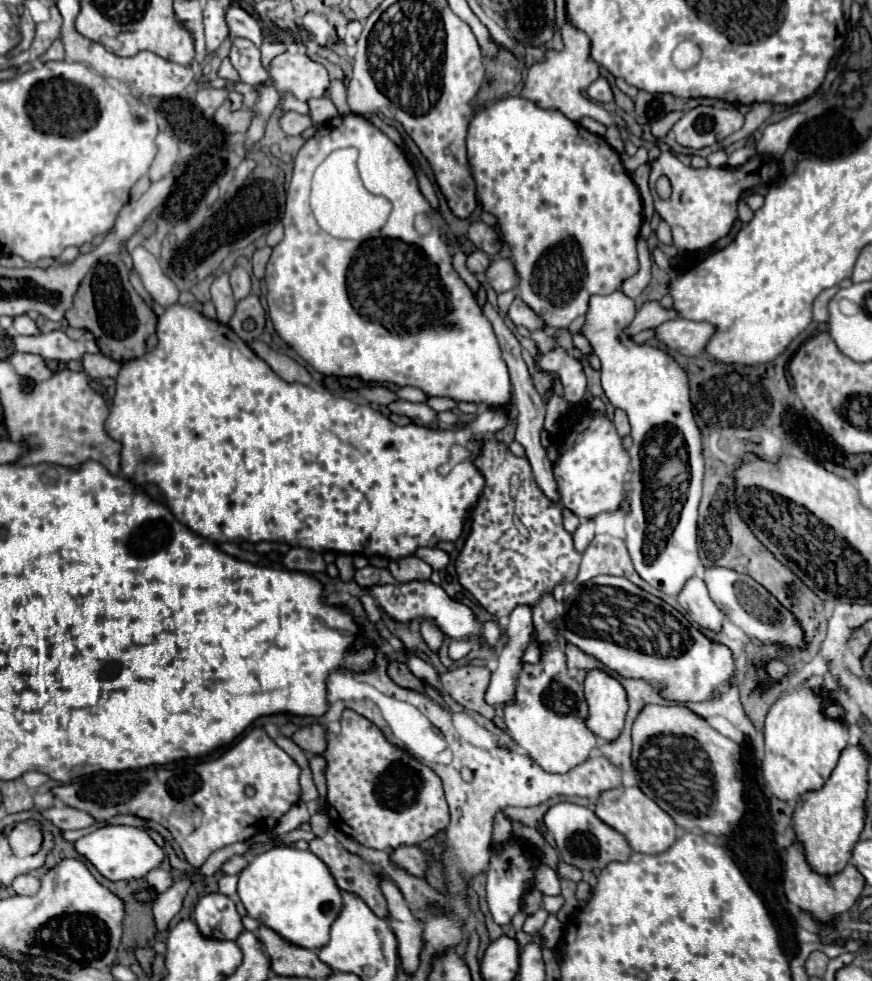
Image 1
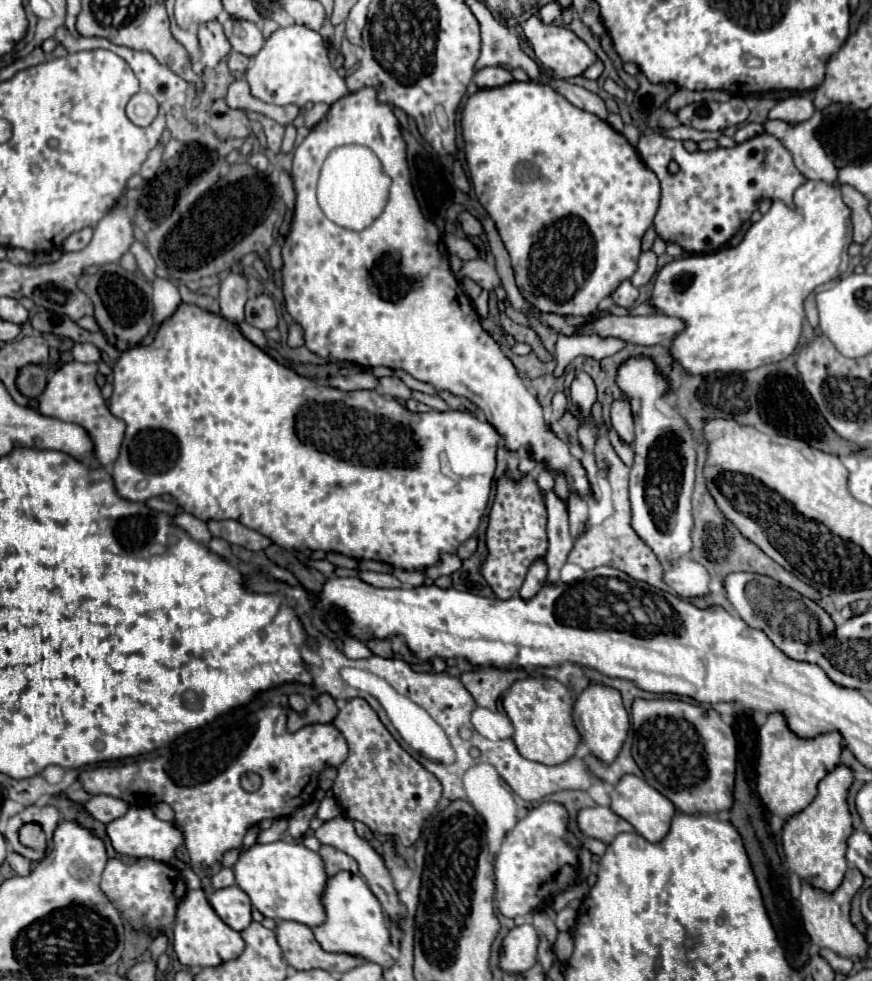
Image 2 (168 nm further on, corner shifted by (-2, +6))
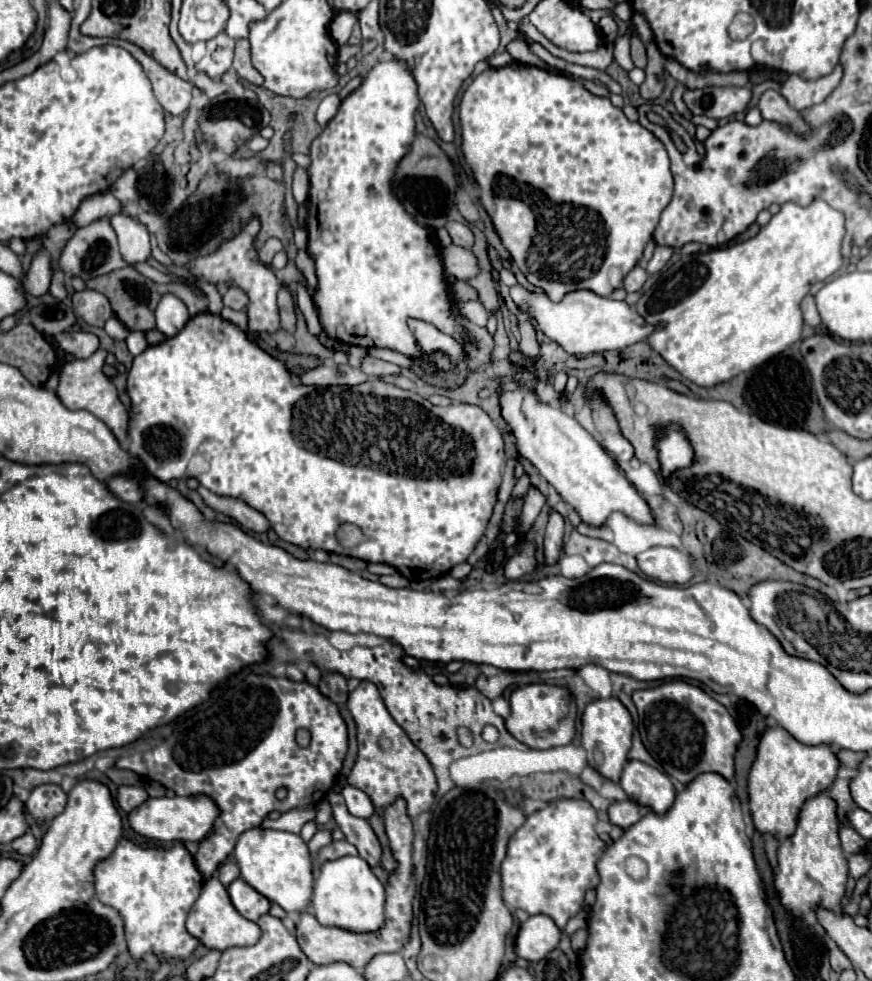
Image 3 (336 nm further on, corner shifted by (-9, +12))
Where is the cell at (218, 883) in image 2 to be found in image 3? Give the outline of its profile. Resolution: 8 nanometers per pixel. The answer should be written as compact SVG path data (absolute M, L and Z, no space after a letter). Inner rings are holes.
M225 862L219 866L219 880L223 886L229 886L237 878L239 878L239 868L235 862Z

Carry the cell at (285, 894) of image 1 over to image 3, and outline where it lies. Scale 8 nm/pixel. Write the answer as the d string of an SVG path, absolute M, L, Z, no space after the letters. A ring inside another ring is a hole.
M251 828L243 832L235 846L235 860L241 870L241 878L263 894L269 902L279 904L285 912L305 912L313 898L313 864L307 844L299 834L281 830Z

